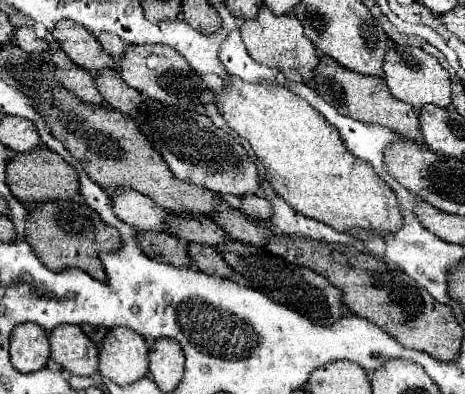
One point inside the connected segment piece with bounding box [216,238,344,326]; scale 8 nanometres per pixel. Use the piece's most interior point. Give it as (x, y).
(299, 288)

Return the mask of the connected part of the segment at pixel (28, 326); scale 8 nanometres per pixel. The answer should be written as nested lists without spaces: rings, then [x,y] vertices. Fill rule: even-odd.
[[[34,322],[18,324],[10,336],[10,360],[18,372],[36,372],[46,366],[50,356],[48,334]]]

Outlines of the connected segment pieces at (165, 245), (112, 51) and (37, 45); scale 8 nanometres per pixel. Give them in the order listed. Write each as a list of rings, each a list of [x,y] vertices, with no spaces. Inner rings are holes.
[[[136,232],[136,242],[140,250],[152,260],[168,262],[174,266],[190,266],[190,258],[186,252],[186,242],[182,244],[176,236],[168,232]]]
[[[98,34],[96,38],[98,38],[98,42],[102,44],[102,48],[104,48],[110,56],[114,56],[114,58],[120,58],[120,54],[122,54],[124,48],[126,48],[126,44],[124,44],[120,38],[112,36],[112,34]]]
[[[16,26],[14,28],[14,40],[26,52],[44,52],[44,50],[48,50],[48,42],[38,40],[32,26]]]

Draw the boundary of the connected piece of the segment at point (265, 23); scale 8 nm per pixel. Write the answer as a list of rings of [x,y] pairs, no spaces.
[[[262,4],[256,18],[244,20],[244,24],[240,26],[240,36],[246,44],[248,54],[254,60],[258,60],[266,66],[278,68],[286,76],[286,80],[310,84],[312,70],[318,64],[318,54],[316,54],[314,44],[306,38],[304,30],[302,30],[302,24],[298,22],[296,16],[292,16],[292,14],[276,16],[266,8],[266,4]]]

